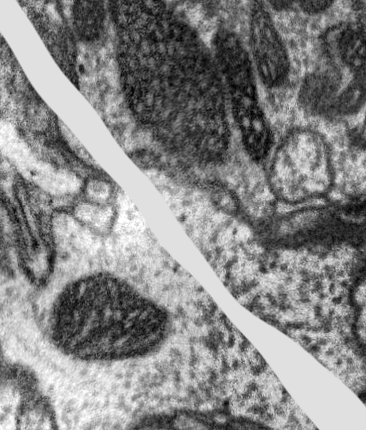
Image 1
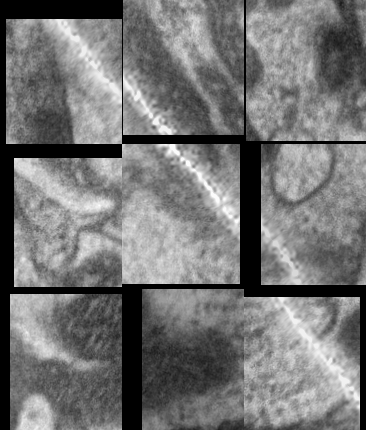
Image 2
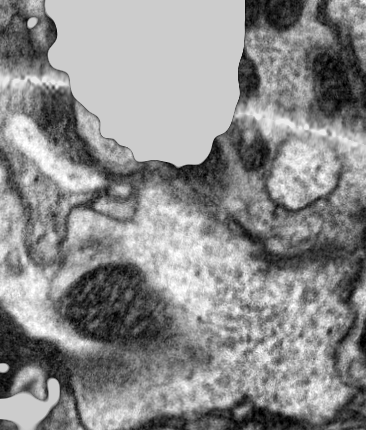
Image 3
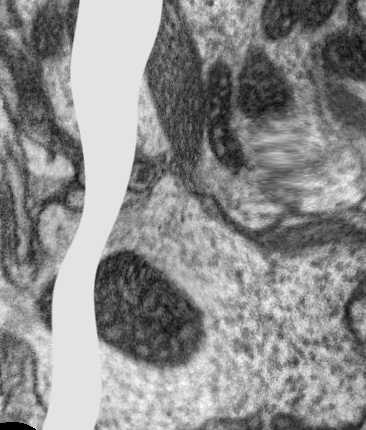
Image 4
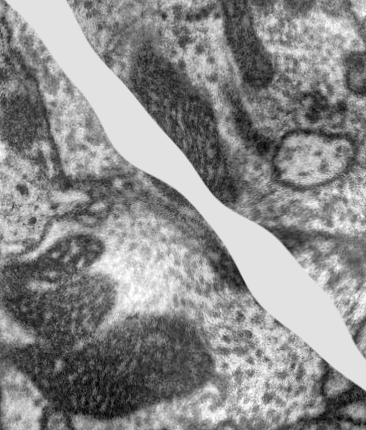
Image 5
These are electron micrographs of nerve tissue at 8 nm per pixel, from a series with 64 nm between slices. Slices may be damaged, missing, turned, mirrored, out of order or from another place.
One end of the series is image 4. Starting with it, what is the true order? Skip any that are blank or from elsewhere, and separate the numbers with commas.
4, 1, 3, 2, 5

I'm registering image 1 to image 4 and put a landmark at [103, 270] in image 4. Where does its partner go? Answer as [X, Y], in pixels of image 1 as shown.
[85, 288]

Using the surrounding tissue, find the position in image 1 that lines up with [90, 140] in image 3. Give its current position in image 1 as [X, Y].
[68, 145]

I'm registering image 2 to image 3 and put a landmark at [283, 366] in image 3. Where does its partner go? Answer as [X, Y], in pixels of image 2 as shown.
[271, 380]

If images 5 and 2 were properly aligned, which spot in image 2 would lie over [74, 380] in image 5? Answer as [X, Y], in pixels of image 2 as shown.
[89, 395]

